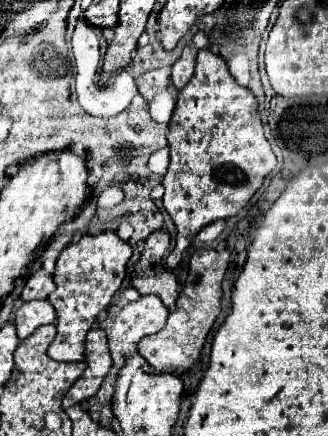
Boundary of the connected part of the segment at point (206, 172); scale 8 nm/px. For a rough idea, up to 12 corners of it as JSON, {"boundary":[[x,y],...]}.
{"boundary":[[199,50],[167,140],[175,268],[277,160],[257,98]]}

